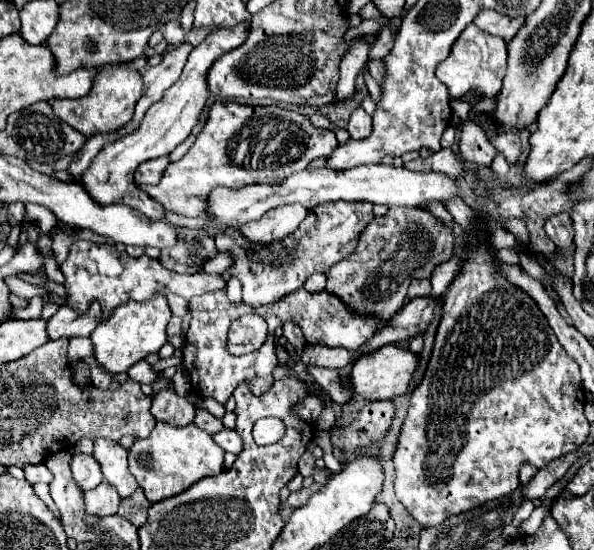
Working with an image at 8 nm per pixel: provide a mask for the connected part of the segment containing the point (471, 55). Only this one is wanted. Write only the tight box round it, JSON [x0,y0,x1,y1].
[435,24,505,100]

